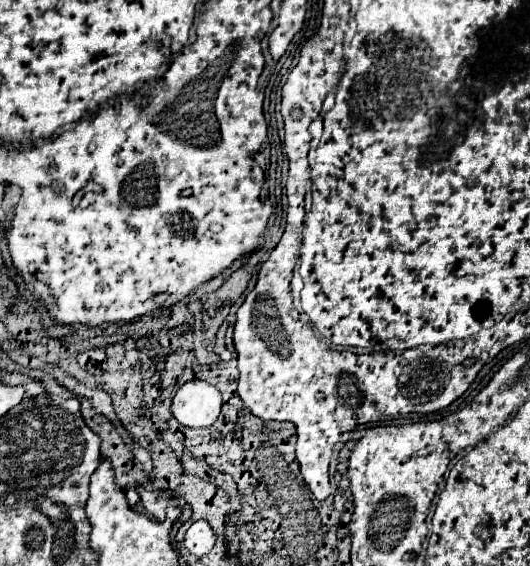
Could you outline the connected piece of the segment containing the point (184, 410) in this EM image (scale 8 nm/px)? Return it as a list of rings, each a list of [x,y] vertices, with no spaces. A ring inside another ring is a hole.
[[[187,381],[173,397],[171,413],[185,427],[211,427],[221,411],[221,393],[205,381]]]

